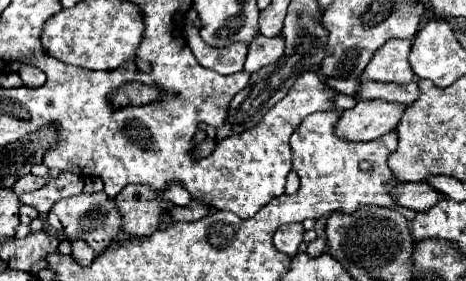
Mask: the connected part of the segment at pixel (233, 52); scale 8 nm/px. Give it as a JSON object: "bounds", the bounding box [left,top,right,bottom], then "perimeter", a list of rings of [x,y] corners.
{"bounds":[185,25,247,75],"perimeter":[[[195,25],[185,27],[185,37],[187,37],[189,49],[193,51],[193,55],[197,57],[197,61],[203,67],[213,69],[221,75],[233,75],[233,73],[243,71],[243,63],[247,57],[245,43],[233,43],[233,45],[223,47],[223,49],[209,47],[209,45],[201,43],[201,37],[199,37],[199,31],[195,29]]]}

